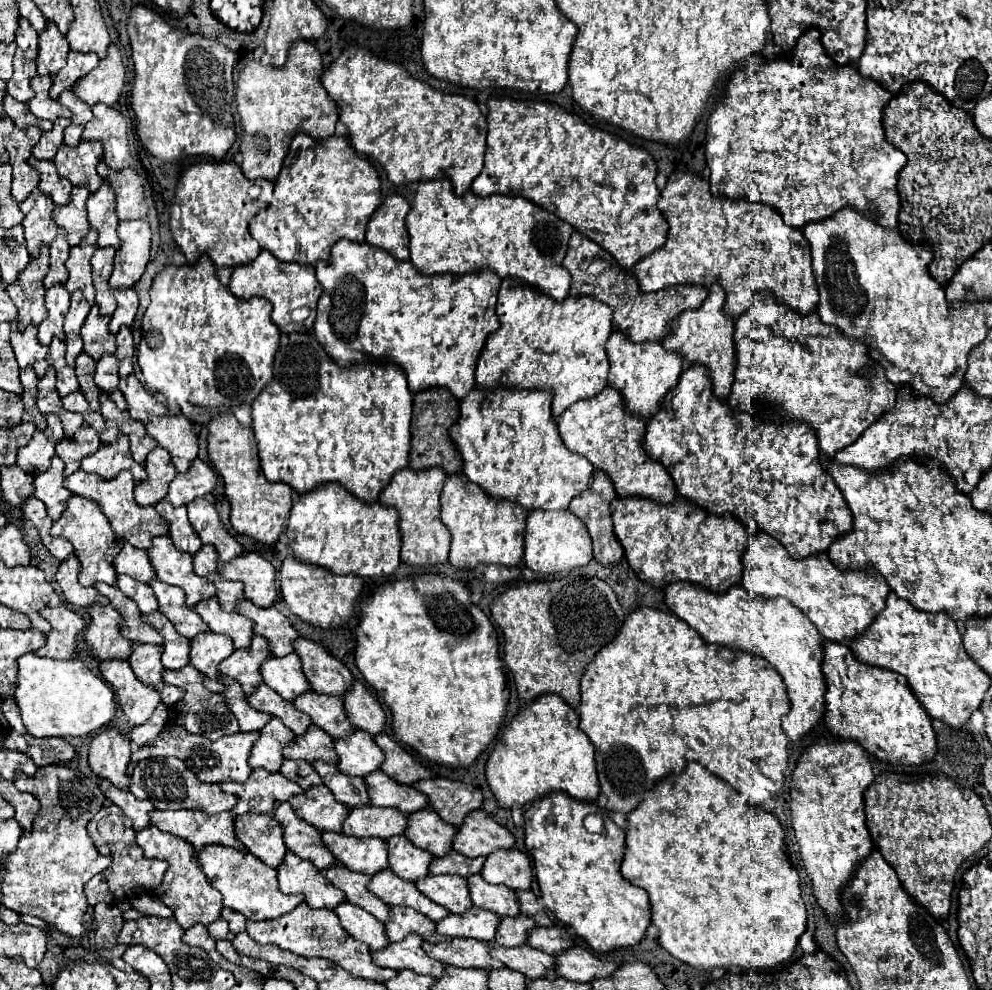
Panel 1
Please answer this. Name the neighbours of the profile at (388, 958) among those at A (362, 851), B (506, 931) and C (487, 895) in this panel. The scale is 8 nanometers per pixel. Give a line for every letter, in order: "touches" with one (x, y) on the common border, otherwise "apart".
A: apart
B: apart
C: apart

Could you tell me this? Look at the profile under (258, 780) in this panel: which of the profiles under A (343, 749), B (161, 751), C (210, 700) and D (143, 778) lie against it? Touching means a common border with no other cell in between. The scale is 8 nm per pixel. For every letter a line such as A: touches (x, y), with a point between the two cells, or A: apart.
A: apart
B: touches (237, 781)
C: apart
D: touches (230, 793)

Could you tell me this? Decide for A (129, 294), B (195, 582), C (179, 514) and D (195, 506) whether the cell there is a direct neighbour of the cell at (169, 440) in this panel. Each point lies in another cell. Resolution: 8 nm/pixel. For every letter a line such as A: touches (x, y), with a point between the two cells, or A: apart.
A: apart
B: apart
C: apart
D: apart

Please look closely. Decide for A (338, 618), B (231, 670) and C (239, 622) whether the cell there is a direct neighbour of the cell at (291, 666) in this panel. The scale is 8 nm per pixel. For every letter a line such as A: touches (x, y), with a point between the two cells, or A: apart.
A: apart
B: touches (260, 666)
C: apart

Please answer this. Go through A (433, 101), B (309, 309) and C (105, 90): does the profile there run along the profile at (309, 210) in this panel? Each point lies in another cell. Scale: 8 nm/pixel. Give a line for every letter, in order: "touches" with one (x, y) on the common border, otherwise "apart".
A: touches (356, 152)
B: touches (285, 261)
C: apart

